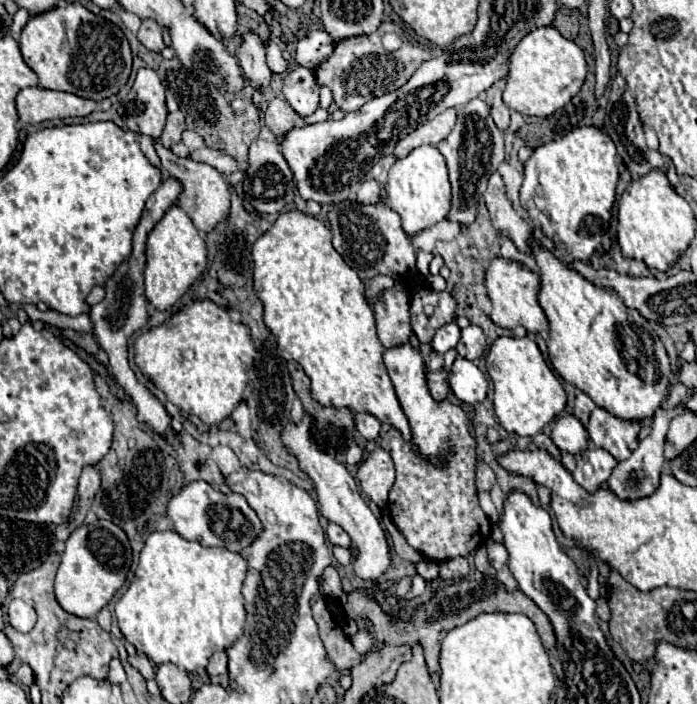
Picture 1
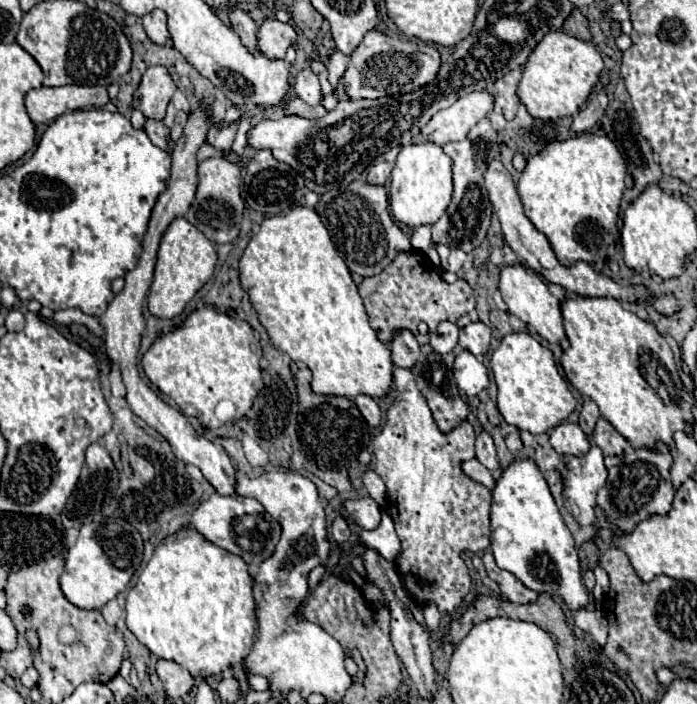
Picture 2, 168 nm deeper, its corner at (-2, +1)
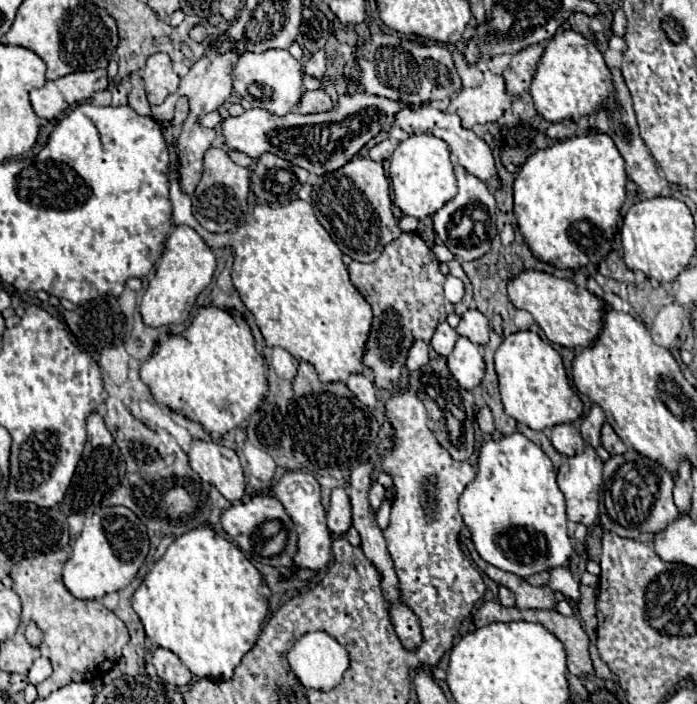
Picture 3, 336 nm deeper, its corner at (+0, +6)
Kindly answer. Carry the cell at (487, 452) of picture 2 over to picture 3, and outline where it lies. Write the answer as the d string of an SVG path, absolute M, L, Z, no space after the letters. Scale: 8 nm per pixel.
M483 406L479 412L477 412L477 424L481 428L483 434L493 434L495 428L493 428L493 416L491 416L491 410L487 406Z

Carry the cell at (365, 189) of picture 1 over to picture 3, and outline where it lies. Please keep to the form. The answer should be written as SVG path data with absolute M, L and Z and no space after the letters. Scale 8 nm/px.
M385 140L385 142L377 144L375 148L371 148L369 158L371 158L371 160L377 160L377 162L385 162L385 160L389 160L389 158L391 158L391 154L393 154L395 146L397 146L397 142L395 142L395 140Z

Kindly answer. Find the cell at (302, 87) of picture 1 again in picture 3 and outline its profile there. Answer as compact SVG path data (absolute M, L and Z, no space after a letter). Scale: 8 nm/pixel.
M319 50L319 52L315 52L315 54L305 62L303 72L305 72L305 74L309 74L309 76L313 76L313 78L317 78L317 80L321 80L321 78L323 78L323 74L325 74L325 64L327 64L325 52L323 52L323 50Z

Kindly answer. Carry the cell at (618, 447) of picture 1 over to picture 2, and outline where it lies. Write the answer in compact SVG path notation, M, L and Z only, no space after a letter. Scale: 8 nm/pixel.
M605 419L597 421L597 427L593 431L593 441L597 447L601 447L601 451L605 455L621 455L627 447L627 439L623 435L619 435L613 425Z

